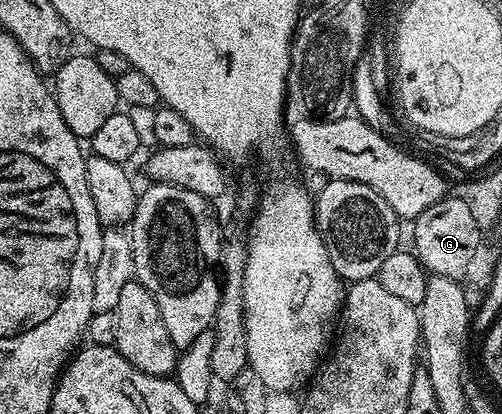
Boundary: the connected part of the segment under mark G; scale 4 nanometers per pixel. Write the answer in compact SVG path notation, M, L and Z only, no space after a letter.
M454 194L446 195L444 200L435 202L435 206L427 206L423 214L412 221L412 251L426 273L443 278L451 278L458 282L464 281L469 275L471 258L474 257L480 240L479 229L475 226L474 215L465 200Z

